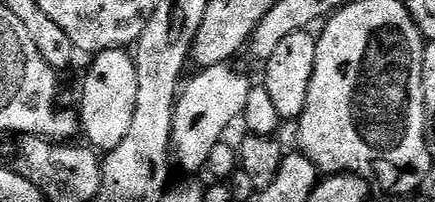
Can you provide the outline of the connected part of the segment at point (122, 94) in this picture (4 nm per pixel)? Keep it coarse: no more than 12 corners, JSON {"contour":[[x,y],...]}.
{"contour":[[126,49],[93,54],[76,112],[95,150],[120,147],[136,112]]}

